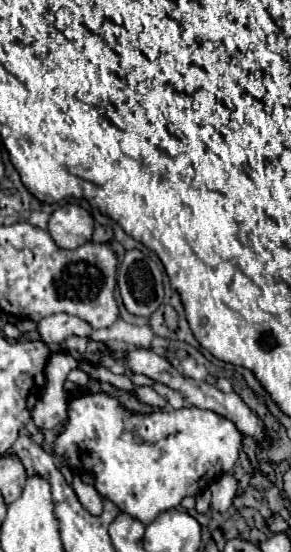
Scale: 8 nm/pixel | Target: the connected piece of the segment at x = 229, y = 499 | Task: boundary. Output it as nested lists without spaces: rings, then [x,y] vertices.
[[[225,474],[211,484],[211,508],[213,510],[225,512],[233,504],[235,496],[237,496],[237,480],[233,476]]]

